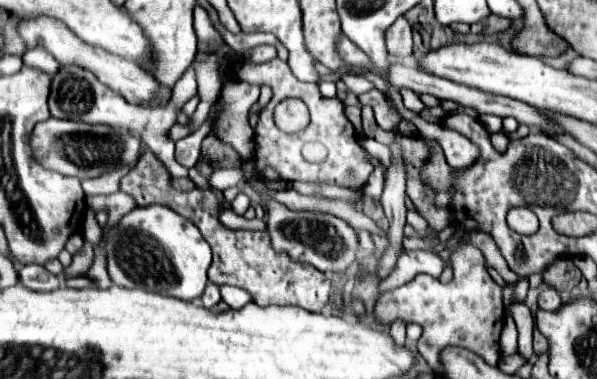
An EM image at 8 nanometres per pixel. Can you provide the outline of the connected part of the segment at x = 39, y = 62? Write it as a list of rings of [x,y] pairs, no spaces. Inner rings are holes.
[[[35,47],[35,49],[27,51],[23,55],[23,63],[33,65],[37,69],[45,69],[45,71],[59,71],[57,61],[53,61],[53,57],[49,57],[49,53],[45,53],[41,47]]]

